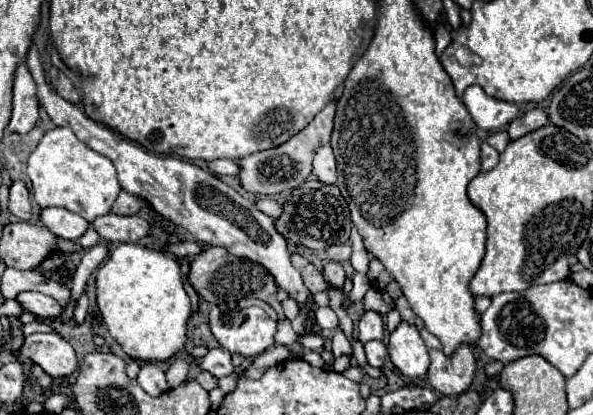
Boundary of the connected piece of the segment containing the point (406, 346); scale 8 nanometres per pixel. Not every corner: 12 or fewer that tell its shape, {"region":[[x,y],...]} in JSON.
{"region":[[416,327],[390,333],[388,355],[408,379],[426,375],[430,359]]}

